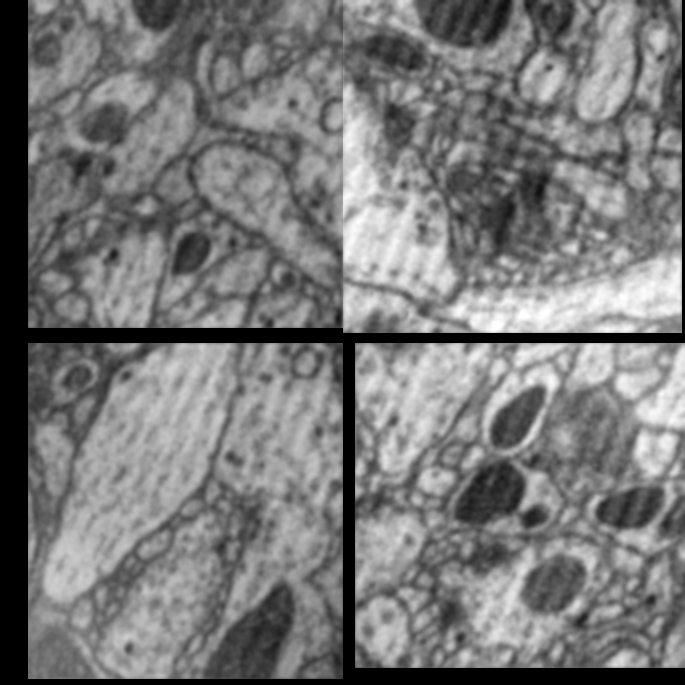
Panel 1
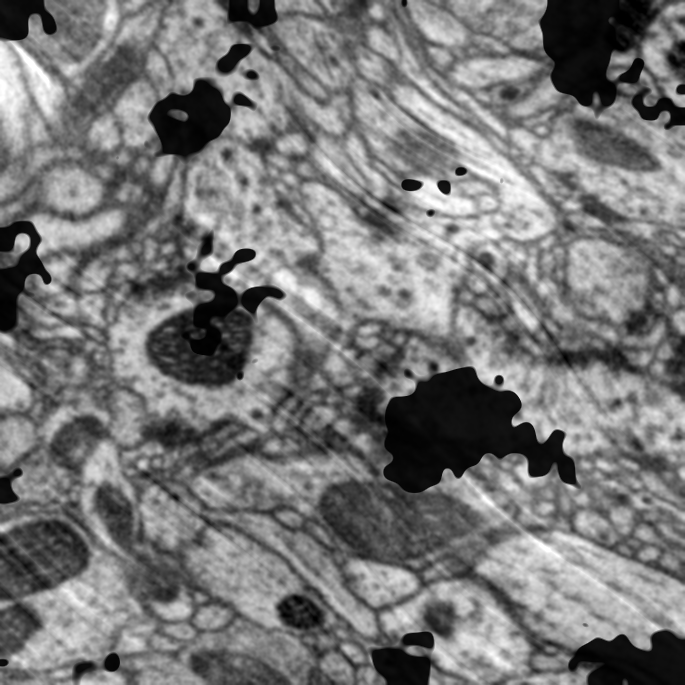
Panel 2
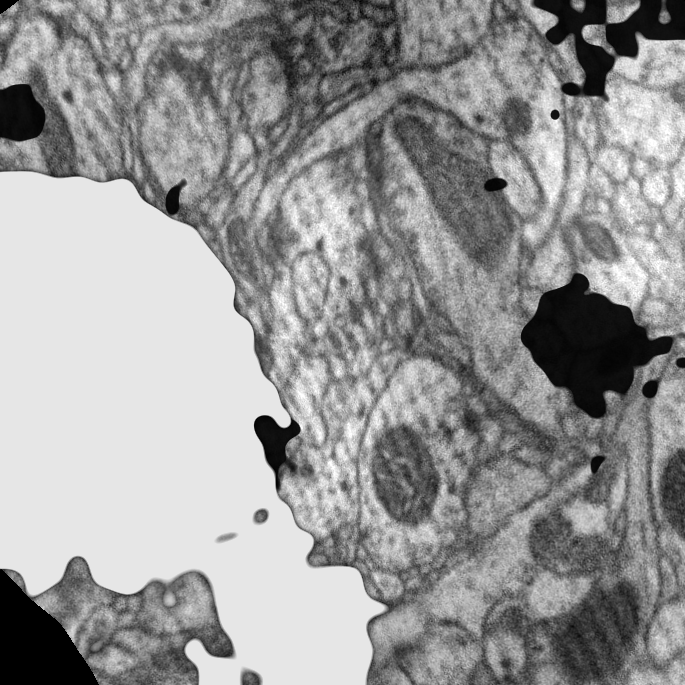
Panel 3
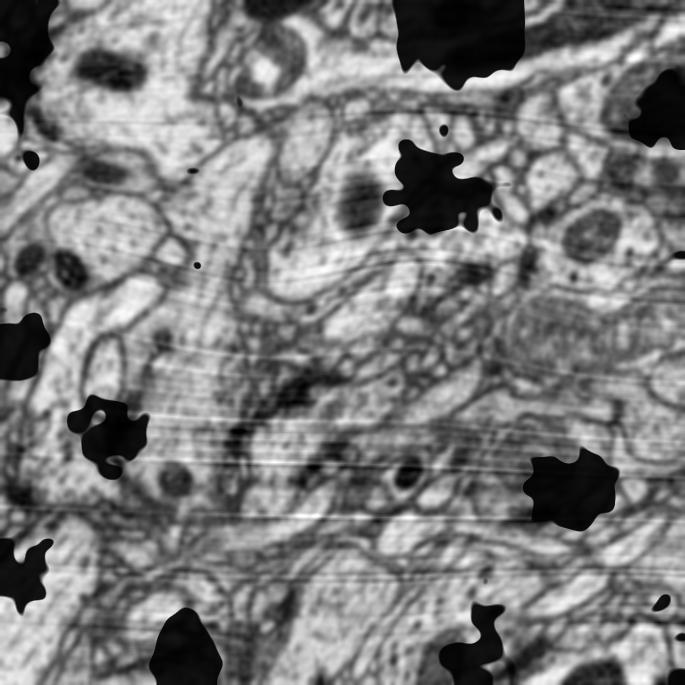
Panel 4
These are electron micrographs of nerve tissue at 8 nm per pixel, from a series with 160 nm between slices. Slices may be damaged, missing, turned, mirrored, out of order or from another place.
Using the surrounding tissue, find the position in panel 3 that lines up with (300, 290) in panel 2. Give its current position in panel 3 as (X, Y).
(338, 428)

